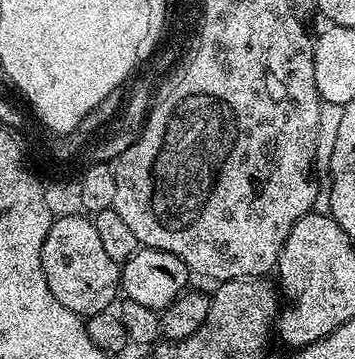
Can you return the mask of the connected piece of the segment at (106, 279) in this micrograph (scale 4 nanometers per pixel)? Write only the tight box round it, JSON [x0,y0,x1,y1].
[42,214,120,318]

